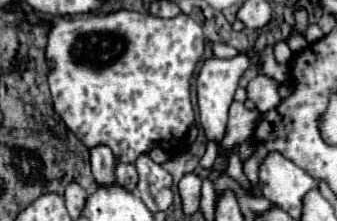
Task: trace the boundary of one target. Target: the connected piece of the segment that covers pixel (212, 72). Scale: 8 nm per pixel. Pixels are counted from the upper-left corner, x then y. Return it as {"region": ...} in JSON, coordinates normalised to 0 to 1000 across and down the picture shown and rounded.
{"region":[[[709,240],[685,267],[644,267],[644,258],[626,258],[602,285],[591,339],[585,339],[585,475],[591,475],[591,548],[608,584],[608,611],[620,629],[638,629],[638,638],[656,638],[662,602],[668,602],[668,566],[674,566],[674,511],[680,511],[680,484],[691,466],[691,430],[697,430],[697,403],[709,385],[709,357],[721,339],[721,321],[739,303],[739,258]]]}

